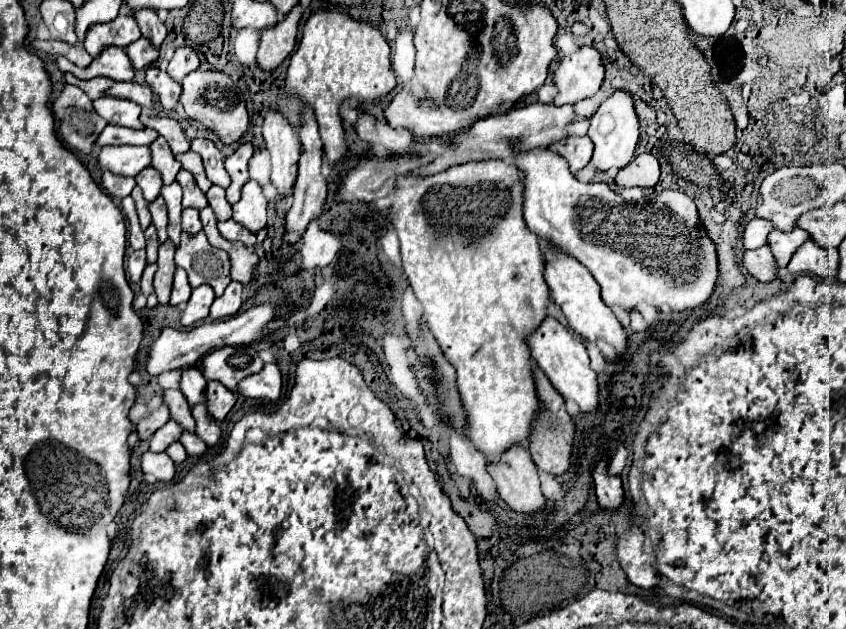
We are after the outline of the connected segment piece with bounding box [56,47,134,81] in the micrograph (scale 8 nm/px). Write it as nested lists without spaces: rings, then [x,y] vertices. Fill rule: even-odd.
[[[104,47],[104,51],[92,59],[88,67],[76,67],[64,57],[56,57],[60,71],[70,71],[78,79],[92,79],[98,75],[110,77],[114,81],[132,81],[134,79],[134,67],[130,63],[130,57],[122,47]]]

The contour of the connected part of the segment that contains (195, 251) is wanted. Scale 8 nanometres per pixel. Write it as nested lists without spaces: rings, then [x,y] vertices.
[[[182,231],[182,241],[176,249],[176,265],[186,269],[192,287],[208,283],[214,287],[216,295],[220,295],[232,281],[226,251],[212,247],[204,231],[196,235]]]

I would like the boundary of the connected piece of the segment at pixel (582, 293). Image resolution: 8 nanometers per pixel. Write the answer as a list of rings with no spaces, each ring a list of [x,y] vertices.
[[[550,245],[544,249],[544,257],[546,257],[544,277],[546,277],[546,283],[548,283],[550,291],[552,291],[552,301],[562,307],[570,329],[578,331],[586,341],[596,343],[598,349],[602,351],[602,355],[608,361],[616,363],[622,355],[626,355],[628,333],[622,327],[622,323],[618,321],[618,317],[614,315],[614,311],[606,303],[602,303],[600,285],[596,283],[596,279],[576,259],[572,259],[570,255],[558,253]]]

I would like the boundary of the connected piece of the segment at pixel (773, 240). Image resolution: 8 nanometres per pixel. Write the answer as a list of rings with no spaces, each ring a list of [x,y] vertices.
[[[774,229],[770,235],[768,235],[768,243],[776,255],[776,261],[782,263],[782,269],[788,265],[790,261],[790,255],[796,253],[796,249],[806,243],[810,237],[808,233],[804,233],[804,229],[794,229],[790,233],[786,231],[778,231]]]

